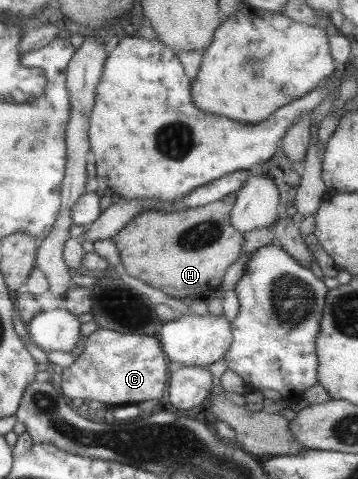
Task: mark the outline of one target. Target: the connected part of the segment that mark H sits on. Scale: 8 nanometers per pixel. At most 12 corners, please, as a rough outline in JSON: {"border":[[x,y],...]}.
{"border":[[237,192],[142,211],[111,238],[121,267],[174,299],[215,293],[245,234]]}

